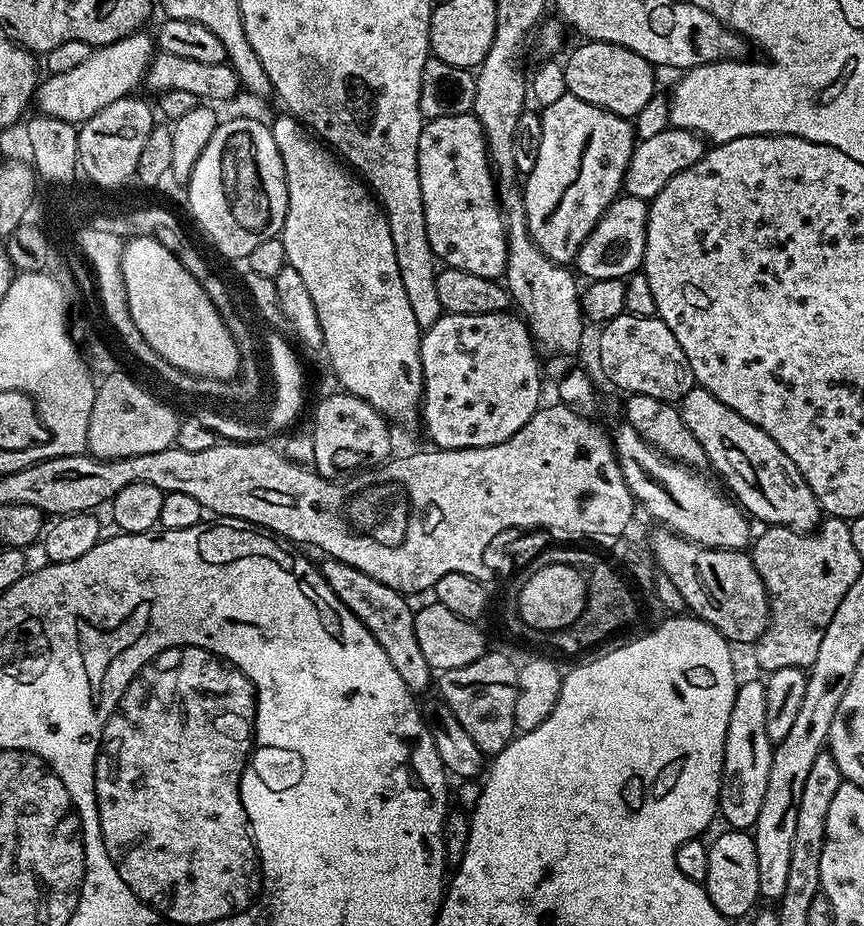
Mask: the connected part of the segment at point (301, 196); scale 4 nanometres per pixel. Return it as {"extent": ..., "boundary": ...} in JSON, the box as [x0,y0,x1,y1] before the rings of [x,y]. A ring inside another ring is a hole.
{"extent":[270,115,424,424],"boundary":[[[283,115],[270,120],[270,127],[288,183],[288,213],[282,233],[287,264],[302,274],[302,282],[306,282],[306,290],[310,292],[310,298],[314,298],[324,335],[322,348],[328,351],[332,372],[340,383],[337,385],[374,406],[385,420],[408,424],[417,419],[424,395],[420,362],[422,329],[414,318],[414,310],[410,310],[410,298],[406,298],[402,274],[398,274],[394,238],[390,238],[388,220],[373,193],[340,160],[315,139],[308,140],[309,129],[295,116]]]}

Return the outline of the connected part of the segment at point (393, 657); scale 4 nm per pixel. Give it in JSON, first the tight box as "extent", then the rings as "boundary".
{"extent":[320,557,434,694],"boundary":[[[327,557],[322,562],[320,569],[327,584],[334,590],[334,594],[337,594],[343,605],[364,623],[366,630],[370,630],[378,646],[386,650],[386,658],[390,658],[394,670],[402,674],[402,682],[406,682],[406,686],[413,694],[426,691],[428,683],[431,680],[433,683],[434,669],[430,666],[430,662],[426,662],[426,657],[418,647],[418,634],[414,634],[416,612],[408,604],[409,599],[403,593],[386,586],[385,583],[378,582],[377,579],[370,578],[368,574],[342,563],[341,560]]]}

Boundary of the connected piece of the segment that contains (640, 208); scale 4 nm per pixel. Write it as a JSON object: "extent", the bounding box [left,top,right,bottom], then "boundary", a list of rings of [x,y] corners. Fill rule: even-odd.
{"extent":[574,194,648,282],"boundary":[[[621,194],[616,197],[615,200],[612,201],[612,204],[604,213],[602,214],[600,221],[596,223],[594,228],[590,230],[588,236],[586,239],[583,240],[583,242],[580,244],[580,249],[578,250],[576,254],[576,258],[574,261],[574,268],[577,273],[581,277],[582,275],[585,276],[585,281],[591,282],[591,281],[596,281],[596,280],[604,280],[604,279],[620,279],[624,280],[625,278],[629,277],[632,275],[633,272],[639,272],[641,271],[643,262],[644,262],[644,251],[646,250],[646,230],[648,229],[648,204],[645,203],[645,201],[639,200],[638,198],[634,198],[633,196],[629,196],[627,194]]]}

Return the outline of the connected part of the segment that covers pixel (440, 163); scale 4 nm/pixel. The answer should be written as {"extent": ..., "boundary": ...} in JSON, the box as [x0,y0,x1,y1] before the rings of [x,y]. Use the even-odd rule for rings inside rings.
{"extent":[418,116,506,280],"boundary":[[[451,116],[429,120],[418,138],[418,178],[422,186],[422,206],[426,214],[426,234],[437,261],[447,267],[466,270],[487,280],[503,277],[506,266],[504,214],[500,211],[498,184],[488,158],[488,143],[475,116]]]}

